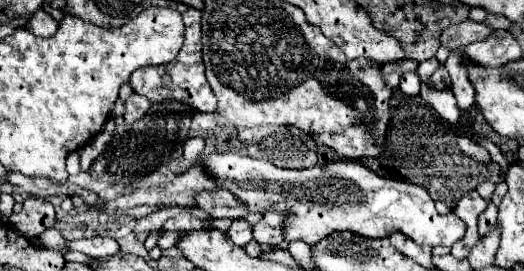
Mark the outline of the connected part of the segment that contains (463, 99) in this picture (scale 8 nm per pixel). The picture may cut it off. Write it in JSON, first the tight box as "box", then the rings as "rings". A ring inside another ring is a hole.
{"box":[444,51,474,113],"rings":[[[452,51],[448,61],[444,63],[444,67],[448,69],[448,73],[452,77],[452,93],[456,97],[456,105],[458,105],[460,113],[466,113],[474,105],[474,87],[468,81],[468,73],[462,65],[462,55],[458,51]]]}

